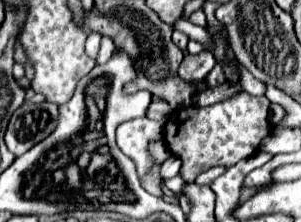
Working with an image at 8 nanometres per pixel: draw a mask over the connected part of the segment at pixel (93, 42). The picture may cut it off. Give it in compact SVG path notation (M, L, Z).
M91 32L91 34L89 34L89 38L87 38L87 44L85 44L85 54L87 54L89 58L93 58L95 62L97 62L99 46L101 46L101 34Z

